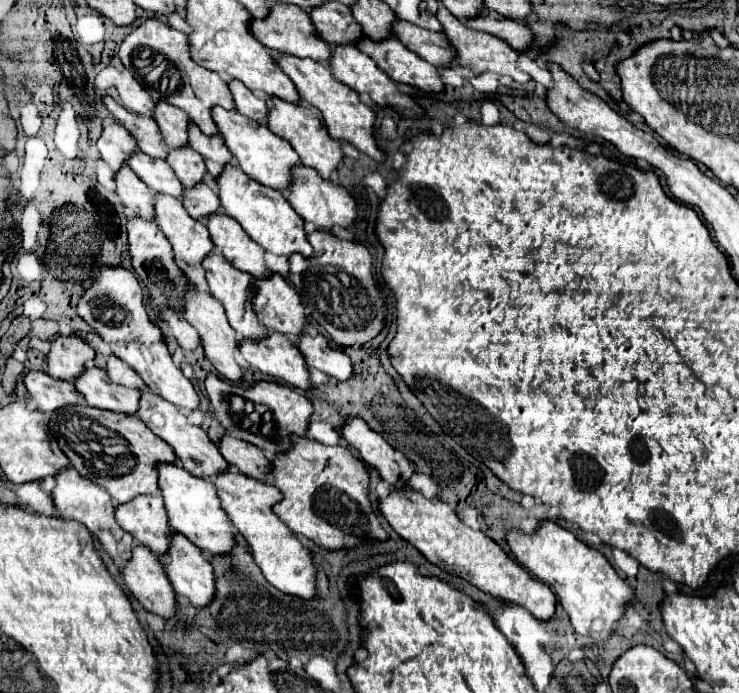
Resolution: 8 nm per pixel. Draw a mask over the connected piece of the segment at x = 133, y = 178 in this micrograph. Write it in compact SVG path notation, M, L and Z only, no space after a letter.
M126 167L126 171L118 171L116 187L118 197L126 203L126 209L140 219L154 221L154 193L130 167Z

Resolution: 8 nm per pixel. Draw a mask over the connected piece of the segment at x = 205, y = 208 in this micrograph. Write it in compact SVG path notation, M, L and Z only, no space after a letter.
M200 183L194 187L194 191L186 191L186 197L182 199L186 211L190 213L192 219L208 219L214 213L220 213L220 199L216 193L210 191L206 183Z

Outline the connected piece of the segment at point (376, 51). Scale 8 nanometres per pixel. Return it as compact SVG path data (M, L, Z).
M396 37L384 39L382 43L364 39L364 41L358 41L358 49L370 55L378 63L378 67L382 67L382 71L386 71L396 83L404 83L426 93L444 91L444 83L440 79L438 69L426 63L406 45L402 45L402 41L398 41Z

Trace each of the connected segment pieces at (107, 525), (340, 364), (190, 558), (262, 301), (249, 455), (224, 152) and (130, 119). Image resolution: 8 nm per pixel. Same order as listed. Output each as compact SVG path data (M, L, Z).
M68 467L66 471L58 473L56 487L52 491L52 499L54 499L54 505L58 507L58 511L62 513L62 517L82 523L94 537L100 539L102 547L110 553L110 557L116 563L126 563L132 559L134 539L128 531L124 531L116 523L116 517L114 517L116 507L112 505L110 495L106 495L106 491L102 491L102 487L98 487L96 483L90 483L90 479L84 479L74 467Z
M308 331L300 337L300 343L298 343L298 349L302 351L302 355L306 357L308 365L318 369L318 371L324 371L332 377L336 377L338 381L346 381L350 375L352 375L352 359L338 351L338 349L332 349L326 341L326 337L322 335L310 335Z
M182 535L172 537L170 551L164 557L164 569L178 595L190 599L198 609L214 601L214 569L198 547L186 541Z
M272 275L270 279L254 281L256 295L252 307L258 315L258 321L278 333L288 337L300 337L306 331L306 313L296 289L282 279Z
M224 437L220 443L222 455L228 463L232 463L234 467L238 467L238 471L242 471L244 475L258 479L258 481L266 481L270 469L272 469L272 461L262 453L260 447L236 439L236 437Z
M190 123L190 147L194 151L198 151L204 159L206 159L206 167L208 173L218 179L218 175L222 173L222 169L226 165L234 165L236 159L234 155L230 155L228 147L222 143L222 137L208 137L202 135L202 131L198 131L198 127L194 127L194 123Z
M112 97L104 99L108 111L114 115L114 119L118 123L122 123L138 141L138 147L142 153L150 155L152 159L166 159L168 151L166 151L166 143L164 137L156 125L156 121L148 119L148 117L140 117L140 115L132 115L128 113L124 107L120 107Z

